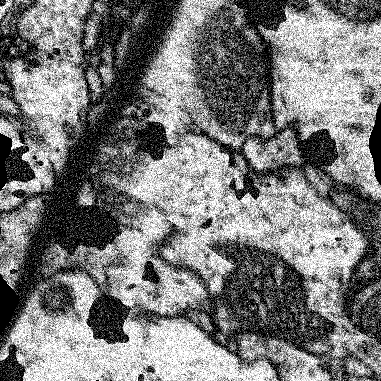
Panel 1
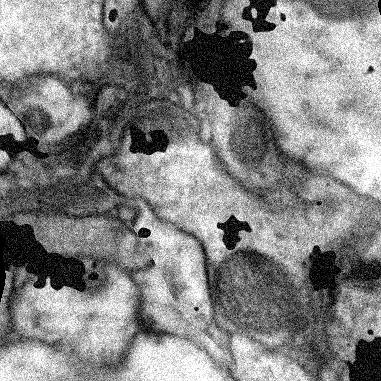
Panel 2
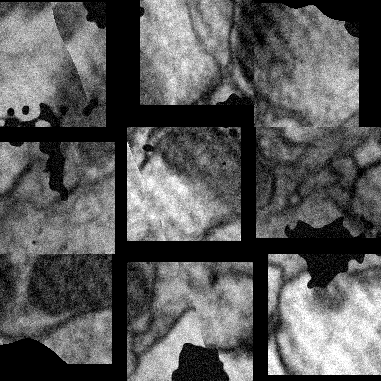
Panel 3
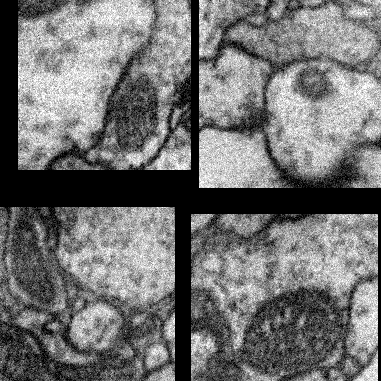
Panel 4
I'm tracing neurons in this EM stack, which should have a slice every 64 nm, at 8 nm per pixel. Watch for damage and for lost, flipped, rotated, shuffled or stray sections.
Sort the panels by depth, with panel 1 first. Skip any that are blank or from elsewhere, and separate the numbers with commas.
1, 3, 4, 2

